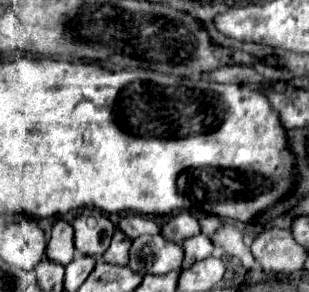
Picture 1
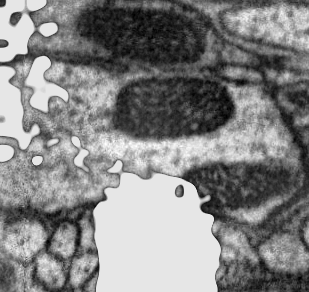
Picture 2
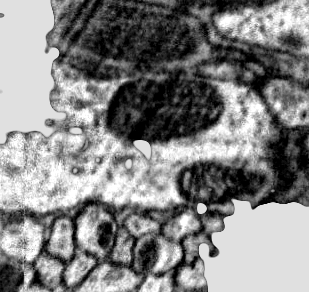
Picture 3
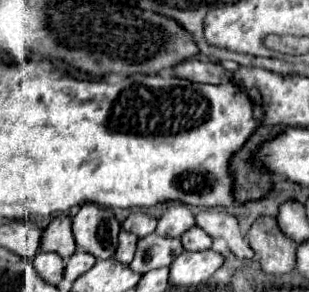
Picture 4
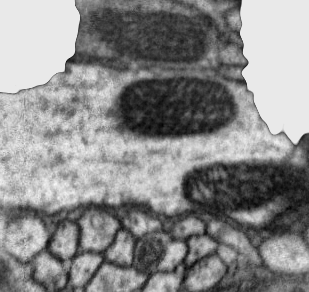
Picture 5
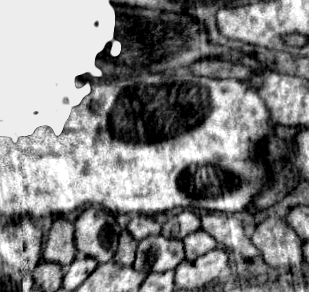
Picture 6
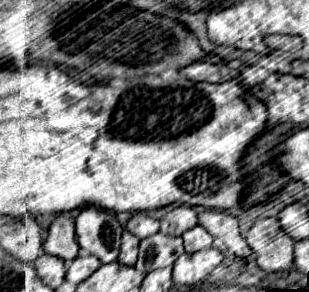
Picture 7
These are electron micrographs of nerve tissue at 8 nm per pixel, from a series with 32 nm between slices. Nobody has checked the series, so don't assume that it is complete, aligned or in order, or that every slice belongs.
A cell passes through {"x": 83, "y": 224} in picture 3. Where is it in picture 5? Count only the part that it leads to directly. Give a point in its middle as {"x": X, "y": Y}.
{"x": 97, "y": 229}

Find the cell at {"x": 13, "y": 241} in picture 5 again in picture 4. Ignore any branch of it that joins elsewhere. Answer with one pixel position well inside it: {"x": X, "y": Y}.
{"x": 21, "y": 238}

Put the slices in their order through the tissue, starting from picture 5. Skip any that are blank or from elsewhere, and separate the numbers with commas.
5, 2, 1, 3, 6, 7, 4

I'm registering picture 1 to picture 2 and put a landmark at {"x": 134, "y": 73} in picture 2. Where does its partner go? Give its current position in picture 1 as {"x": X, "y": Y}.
{"x": 136, "y": 72}

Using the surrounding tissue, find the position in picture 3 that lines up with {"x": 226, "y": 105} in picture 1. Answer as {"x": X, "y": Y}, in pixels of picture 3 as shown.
{"x": 223, "y": 100}

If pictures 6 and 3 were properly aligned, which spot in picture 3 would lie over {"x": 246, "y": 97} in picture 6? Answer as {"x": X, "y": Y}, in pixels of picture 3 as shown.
{"x": 248, "y": 99}

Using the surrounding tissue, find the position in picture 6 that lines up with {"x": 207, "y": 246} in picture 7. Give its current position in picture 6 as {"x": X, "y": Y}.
{"x": 210, "y": 249}

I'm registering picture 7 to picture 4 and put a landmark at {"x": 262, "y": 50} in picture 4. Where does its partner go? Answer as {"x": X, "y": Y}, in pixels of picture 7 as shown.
{"x": 257, "y": 49}

